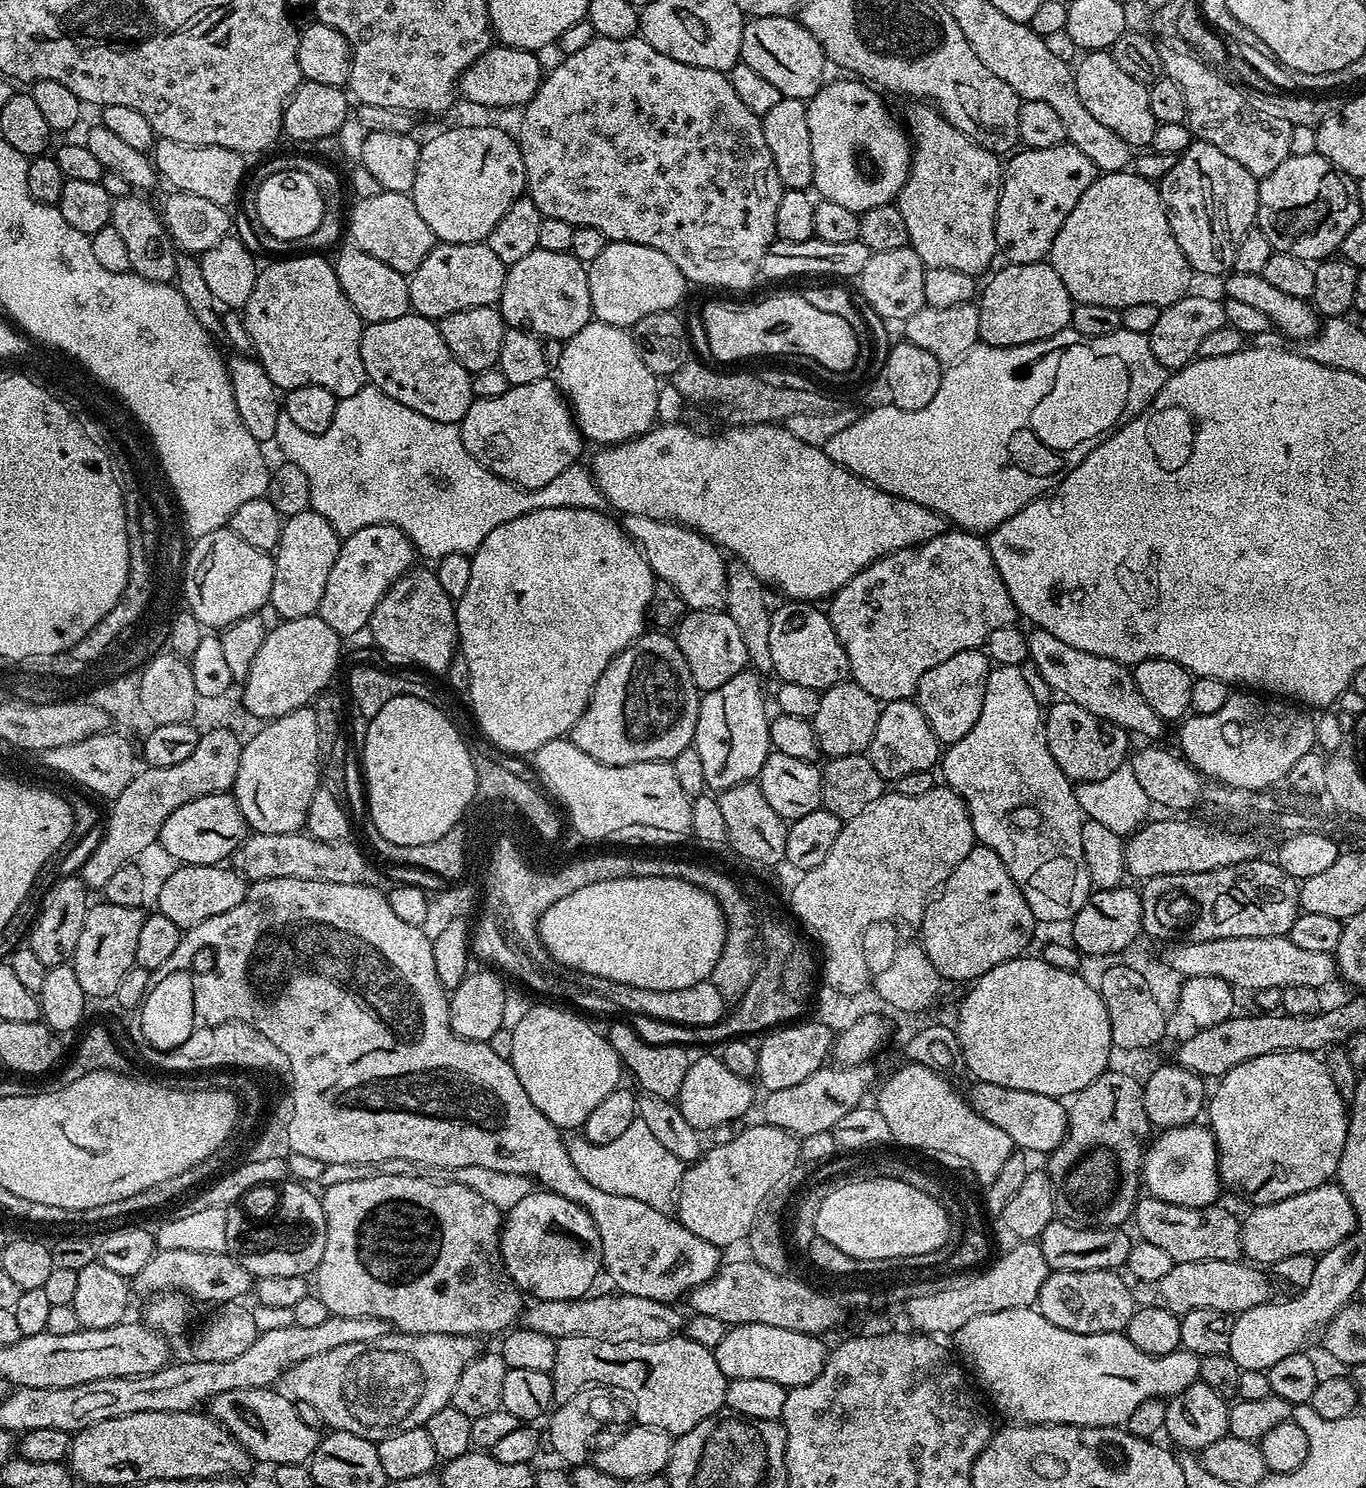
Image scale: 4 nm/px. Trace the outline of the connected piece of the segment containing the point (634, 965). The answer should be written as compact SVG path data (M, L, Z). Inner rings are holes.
M633 874L630 877L624 878L614 878L612 881L604 881L599 883L594 883L594 886L590 886L589 889L576 891L576 897L570 898L570 902L564 902L561 907L553 910L552 913L548 910L544 914L542 914L542 918L544 922L544 932L545 932L545 941L546 946L549 947L551 959L557 960L560 964L565 964L568 968L573 968L574 971L580 972L584 976L594 975L599 979L602 979L607 982L611 982L613 984L628 984L632 988L641 988L642 990L682 990L684 987L694 986L696 983L702 983L707 981L709 977L711 977L712 971L714 970L714 966L720 960L720 955L722 954L723 944L726 942L726 932L727 932L727 922L724 920L724 914L722 909L720 908L720 903L713 897L707 890L700 888L696 884L692 884L688 880L683 880L680 877L670 877L667 874L659 874L659 875L647 875L647 874Z

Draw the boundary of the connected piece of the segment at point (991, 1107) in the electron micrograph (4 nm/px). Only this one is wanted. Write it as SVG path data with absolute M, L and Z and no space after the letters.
M976 1080L973 1088L966 1092L969 1106L990 1126L1006 1130L1013 1145L1025 1153L1044 1152L1050 1154L1068 1134L1068 1109L1057 1097L1034 1094L1030 1090L1010 1090L1010 1086L994 1086L994 1082Z

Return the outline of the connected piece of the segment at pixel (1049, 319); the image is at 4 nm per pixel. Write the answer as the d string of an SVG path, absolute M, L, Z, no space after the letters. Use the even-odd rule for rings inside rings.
M1005 263L1003 267L987 277L988 285L983 285L978 296L978 330L983 343L991 348L1022 346L1050 338L1071 325L1074 301L1051 264Z

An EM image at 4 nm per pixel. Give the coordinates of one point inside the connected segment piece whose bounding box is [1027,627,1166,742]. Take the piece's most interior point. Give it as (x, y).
(1105, 687)

